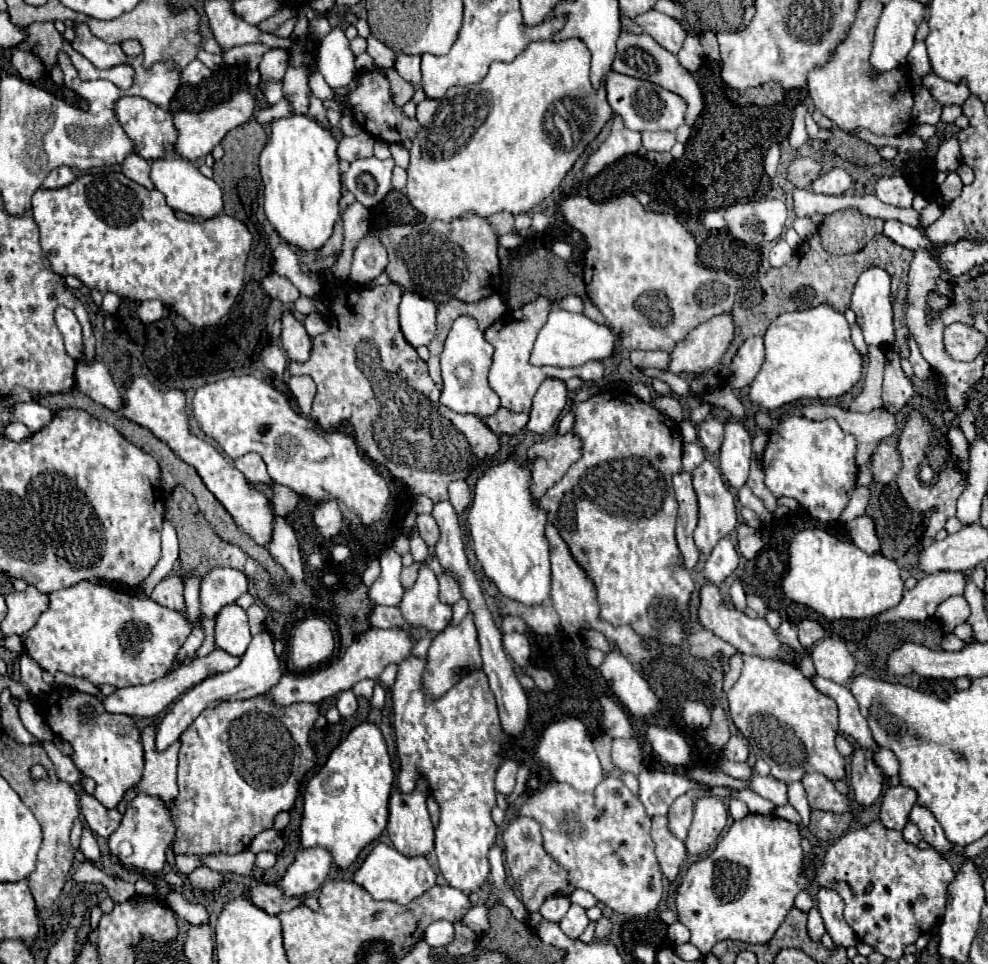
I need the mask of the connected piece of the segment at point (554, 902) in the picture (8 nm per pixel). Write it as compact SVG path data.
M548 896L540 906L540 914L544 916L544 920L558 922L568 912L568 908L570 908L568 896Z

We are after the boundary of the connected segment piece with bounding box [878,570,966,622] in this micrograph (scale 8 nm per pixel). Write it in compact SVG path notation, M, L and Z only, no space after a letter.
M940 570L924 576L912 590L906 590L902 602L880 614L878 622L886 620L926 620L934 616L936 608L950 596L964 594L966 580L962 572Z

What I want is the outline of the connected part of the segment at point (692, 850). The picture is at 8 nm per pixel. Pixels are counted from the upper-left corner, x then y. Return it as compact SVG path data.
M702 796L694 806L694 822L686 838L686 850L690 856L710 852L716 846L720 832L728 822L728 808L716 796Z

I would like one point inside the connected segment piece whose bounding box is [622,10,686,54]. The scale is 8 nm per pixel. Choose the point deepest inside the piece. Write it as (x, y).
(666, 31)

